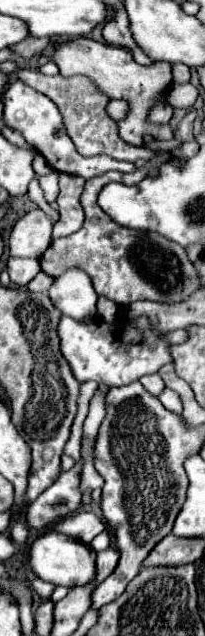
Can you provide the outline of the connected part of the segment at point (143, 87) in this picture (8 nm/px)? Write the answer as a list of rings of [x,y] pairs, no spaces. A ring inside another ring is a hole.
[[[74,38],[66,44],[62,44],[56,54],[54,62],[60,68],[62,76],[86,76],[90,78],[96,88],[106,94],[110,100],[126,100],[128,102],[128,114],[124,120],[118,122],[120,138],[132,146],[142,146],[142,136],[152,134],[158,140],[172,140],[172,128],[166,126],[154,126],[146,122],[146,116],[150,108],[154,106],[156,98],[168,90],[172,84],[172,72],[168,62],[154,62],[154,66],[138,66],[126,48],[100,44],[90,38]]]

